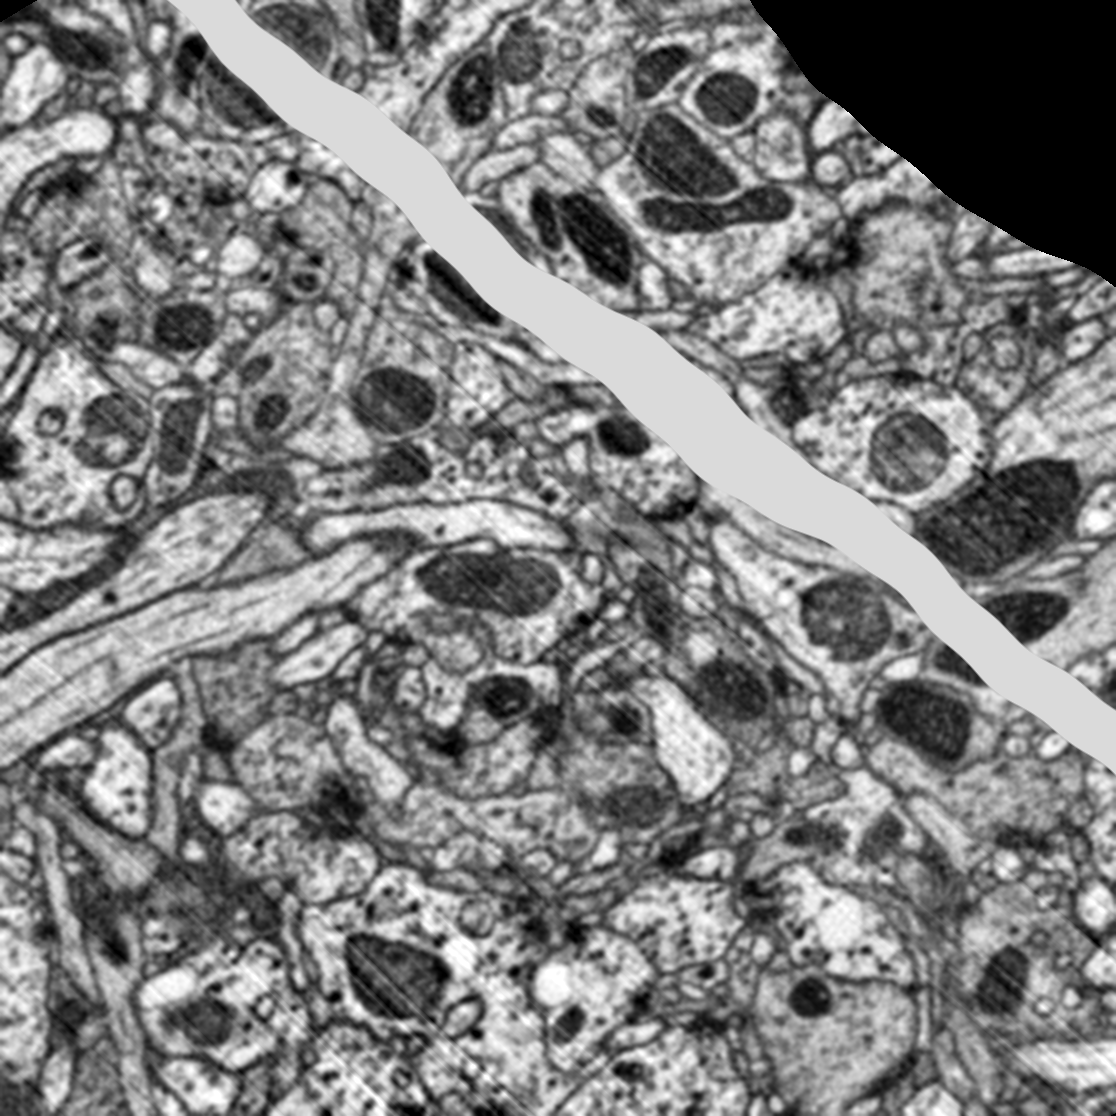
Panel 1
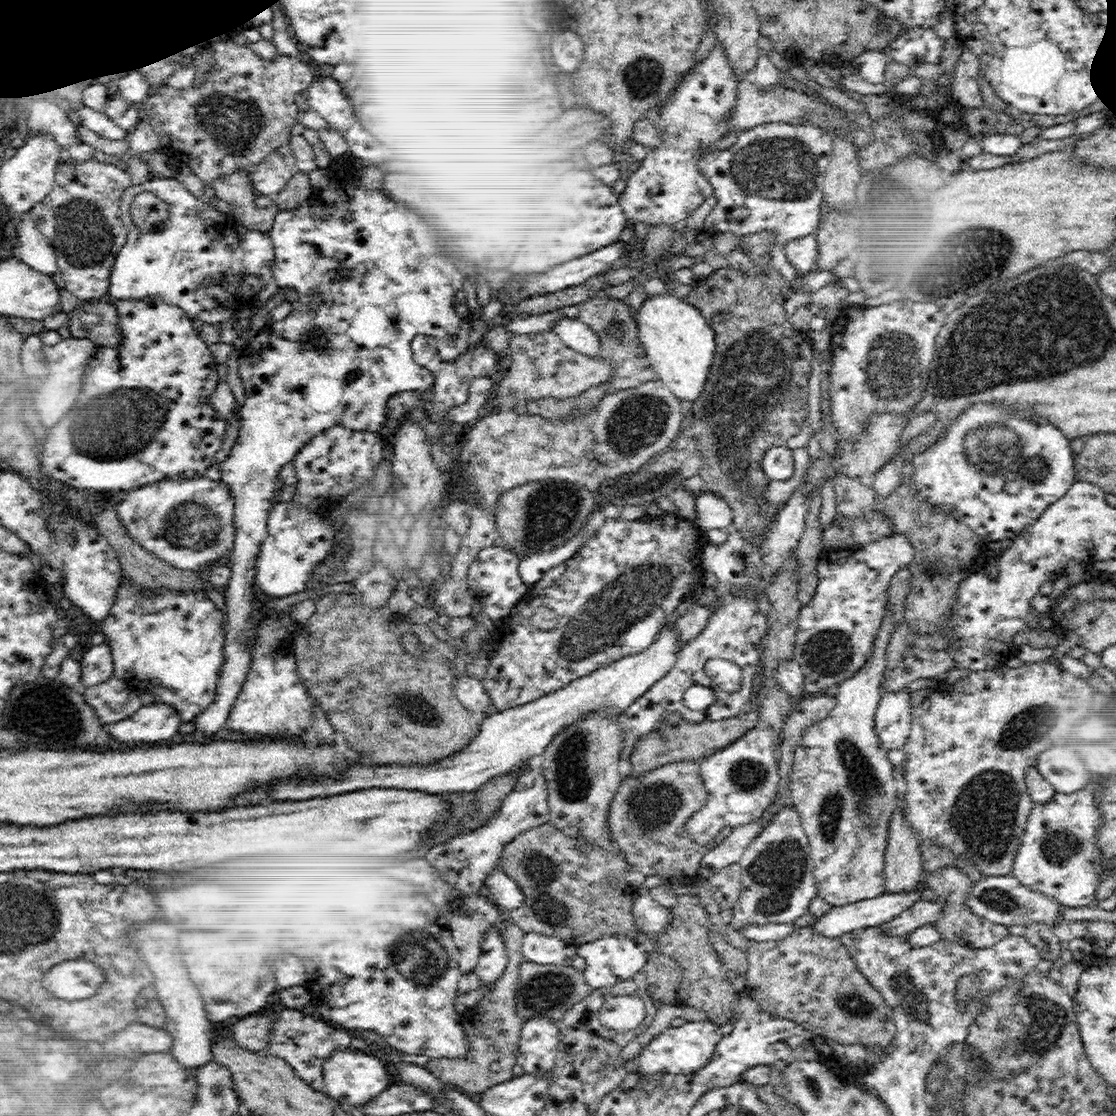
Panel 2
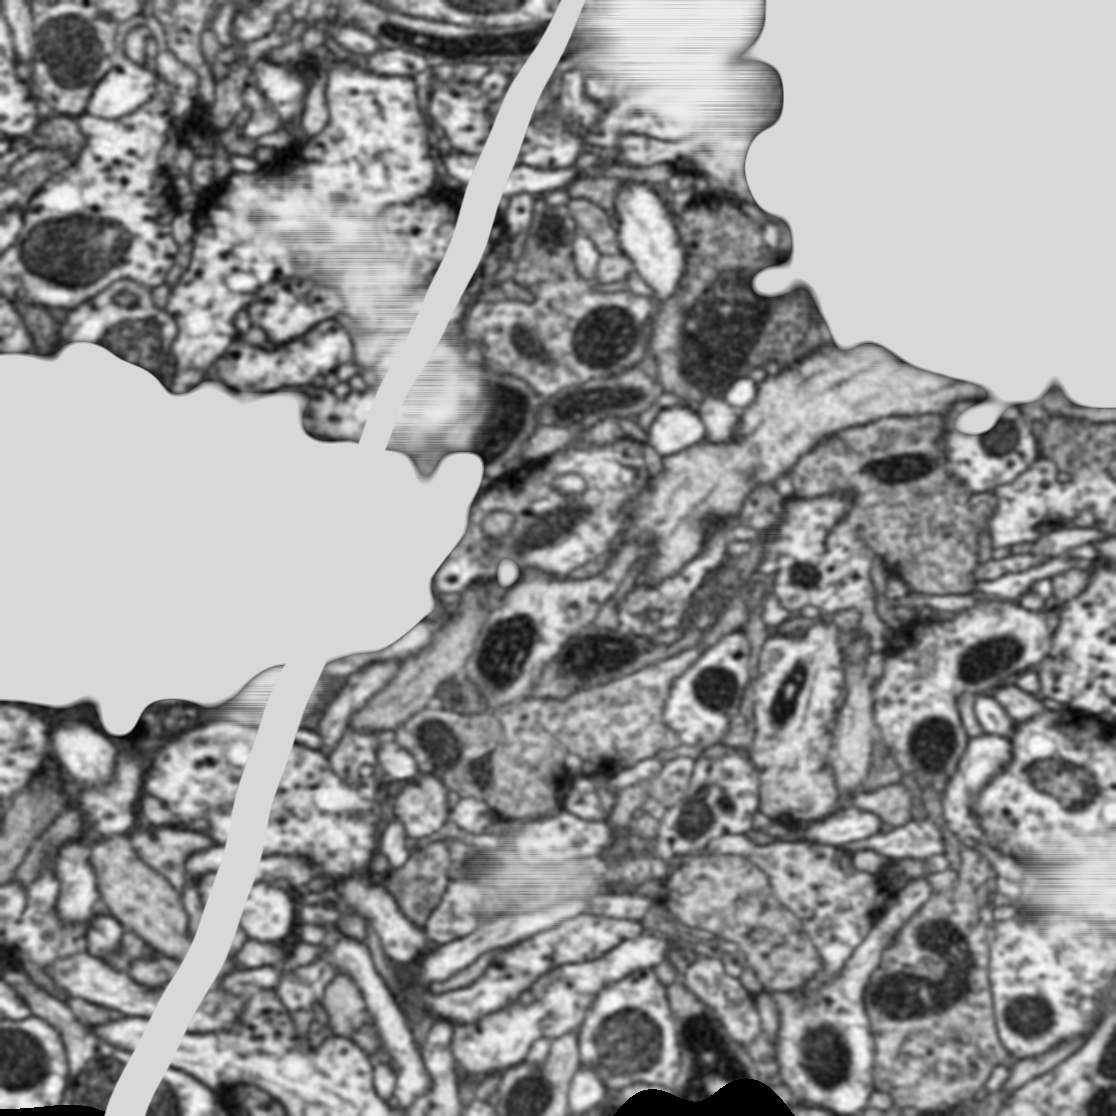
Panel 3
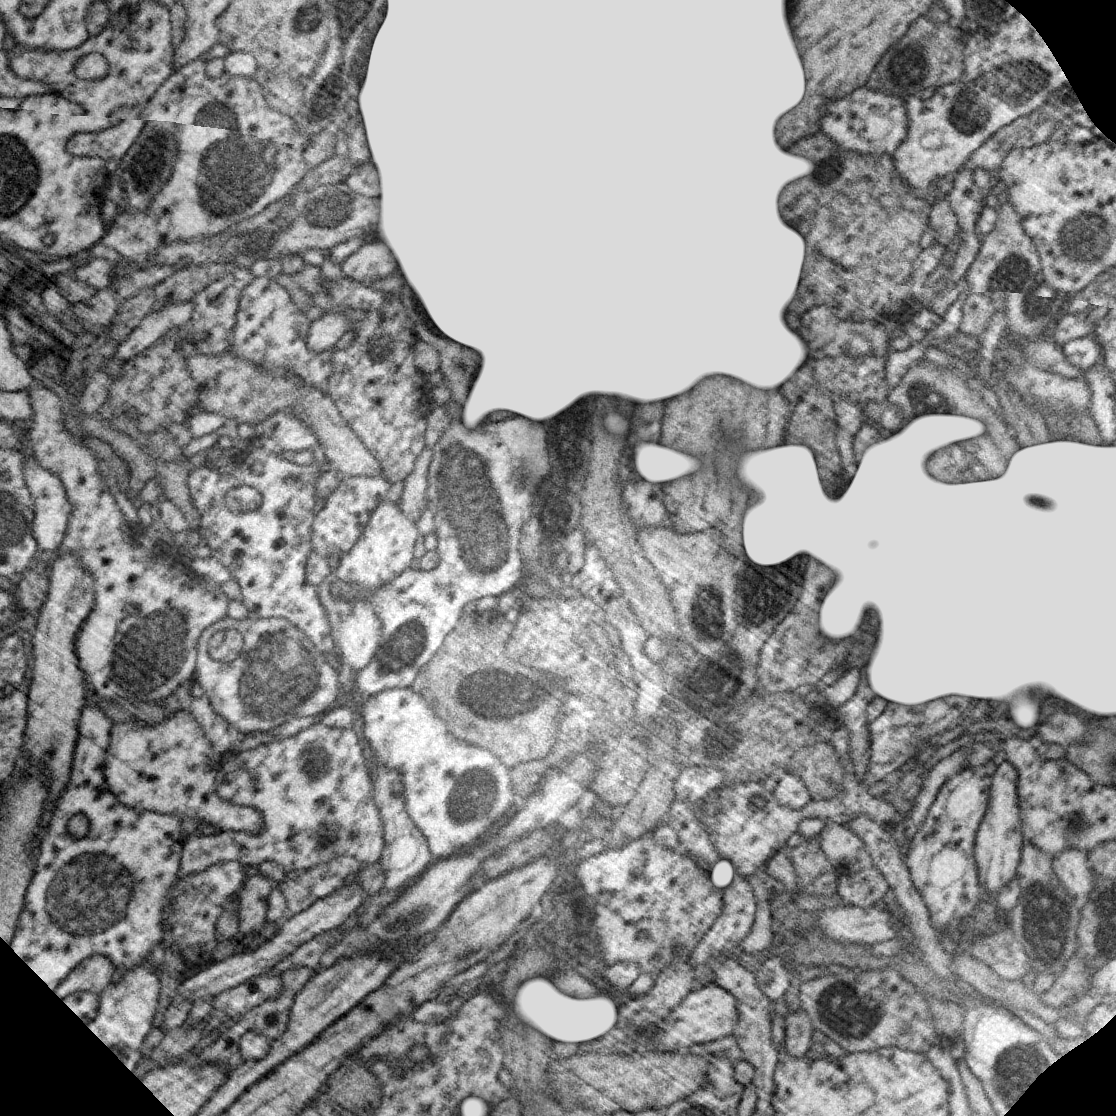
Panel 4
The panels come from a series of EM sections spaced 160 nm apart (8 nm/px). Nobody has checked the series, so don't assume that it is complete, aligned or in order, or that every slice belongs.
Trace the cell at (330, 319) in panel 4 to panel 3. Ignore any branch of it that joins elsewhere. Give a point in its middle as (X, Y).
(464, 168)

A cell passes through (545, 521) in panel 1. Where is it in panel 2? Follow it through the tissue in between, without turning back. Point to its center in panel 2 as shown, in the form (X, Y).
(507, 738)

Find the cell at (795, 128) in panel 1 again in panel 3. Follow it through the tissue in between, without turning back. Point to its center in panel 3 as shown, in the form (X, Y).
(995, 719)

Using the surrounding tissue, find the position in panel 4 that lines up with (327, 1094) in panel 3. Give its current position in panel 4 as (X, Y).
(906, 1092)

